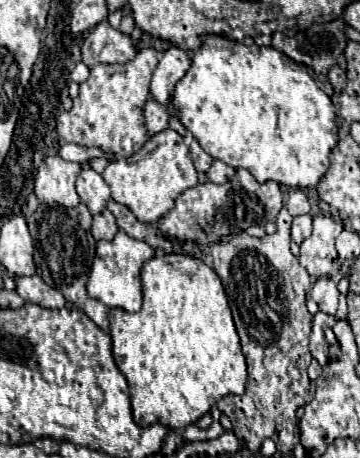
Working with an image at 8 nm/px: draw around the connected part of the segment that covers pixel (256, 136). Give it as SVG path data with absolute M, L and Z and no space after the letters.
M205 36L205 44L193 54L191 68L177 82L171 104L179 110L183 126L213 158L223 160L235 170L249 170L257 182L273 180L291 188L315 188L327 174L331 150L339 142L337 112L321 86L305 66L285 60L271 46L245 46L223 36Z

